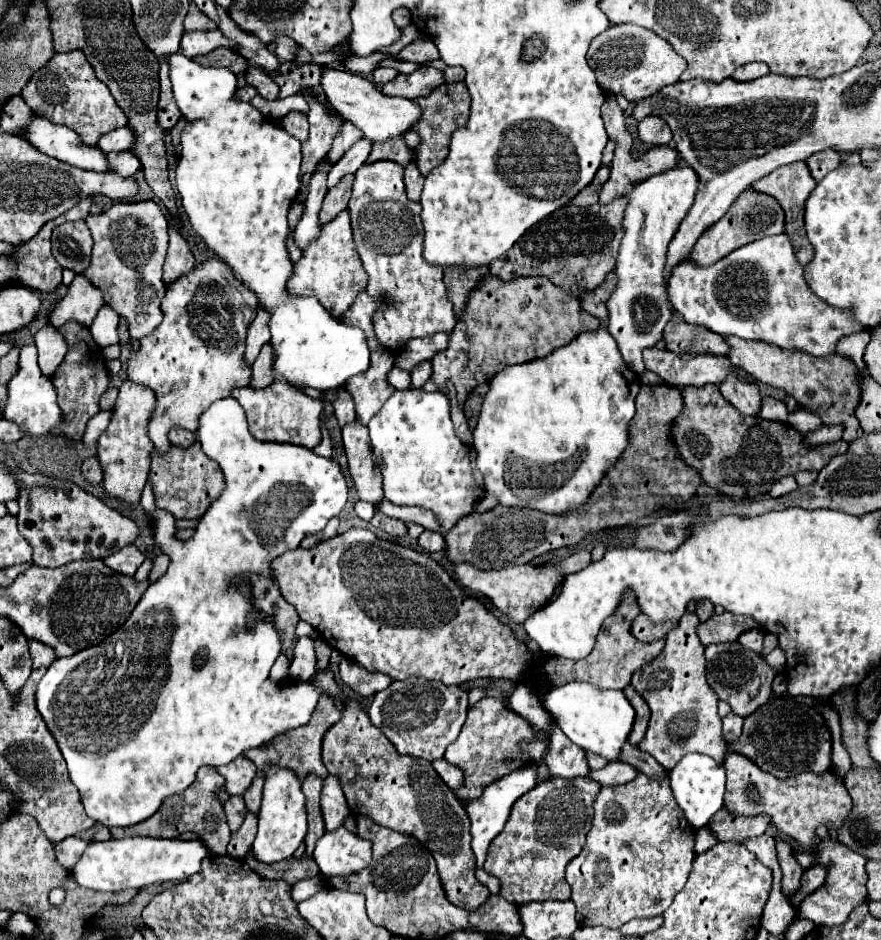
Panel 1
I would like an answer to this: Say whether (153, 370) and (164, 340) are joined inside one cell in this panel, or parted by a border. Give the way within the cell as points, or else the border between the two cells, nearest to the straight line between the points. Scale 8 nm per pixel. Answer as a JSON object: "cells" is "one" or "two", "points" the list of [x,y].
{"cells":"one","points":[[150,370]]}

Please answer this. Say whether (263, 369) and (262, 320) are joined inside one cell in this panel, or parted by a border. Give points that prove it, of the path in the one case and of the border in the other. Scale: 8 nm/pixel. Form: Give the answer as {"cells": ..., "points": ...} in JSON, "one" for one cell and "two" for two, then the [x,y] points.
{"cells":"two","points":[[251,366],[255,362],[255,359],[258,357],[261,347],[263,347],[263,345],[266,345],[267,343],[270,343]]}

